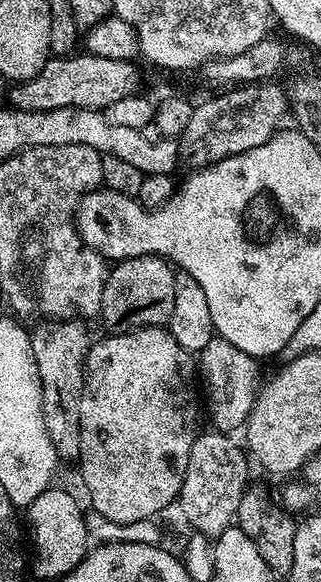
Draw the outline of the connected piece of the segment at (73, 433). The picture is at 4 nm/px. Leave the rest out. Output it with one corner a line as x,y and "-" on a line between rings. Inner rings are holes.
51,321
46,325
39,325
36,331
30,332
31,348
33,349
33,357
37,357
37,373
41,377
41,393
43,394
43,416
45,417
45,429
49,433
49,441
53,441
53,449
59,454
60,460
71,461
78,460
81,453
81,397
83,396
83,376
87,365
87,355
91,352
91,345
93,342
92,336
87,336
87,331
82,322
79,321

